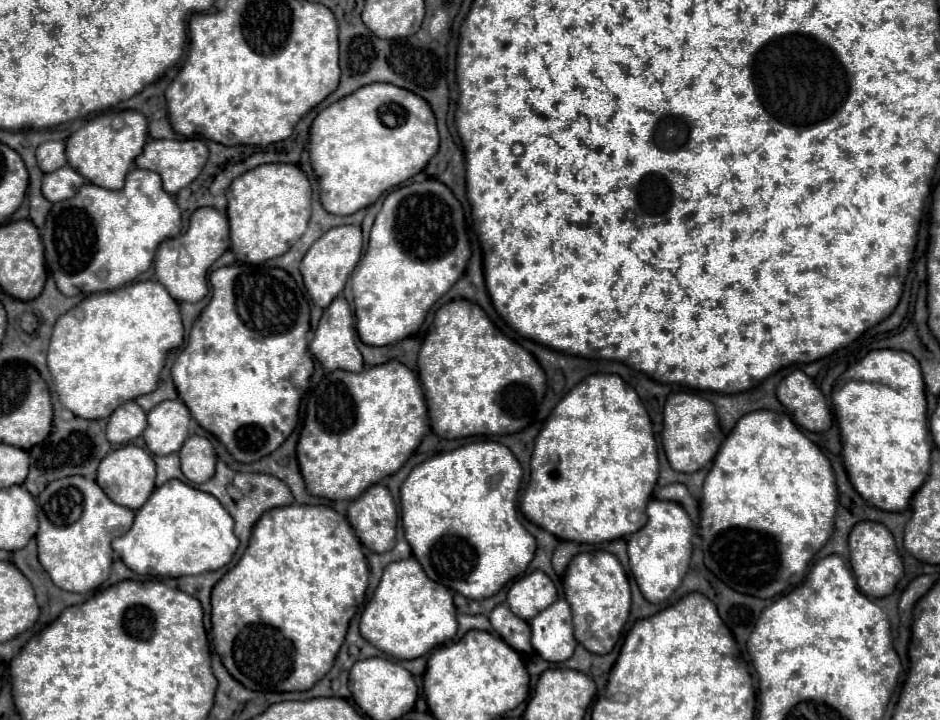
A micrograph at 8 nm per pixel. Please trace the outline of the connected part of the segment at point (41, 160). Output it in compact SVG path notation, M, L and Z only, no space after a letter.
M47 141L37 147L37 163L43 173L57 171L59 167L67 165L65 157L65 143L61 141Z

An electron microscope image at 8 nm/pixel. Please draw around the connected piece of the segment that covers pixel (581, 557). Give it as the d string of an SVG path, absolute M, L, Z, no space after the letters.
M593 551L579 553L571 559L563 581L565 599L571 605L575 639L591 653L605 655L615 647L629 619L631 591L627 575L613 553Z

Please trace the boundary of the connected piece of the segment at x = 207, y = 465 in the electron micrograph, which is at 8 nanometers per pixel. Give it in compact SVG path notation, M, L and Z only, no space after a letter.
M193 435L189 437L181 451L181 471L193 483L205 483L215 475L215 449L209 439Z

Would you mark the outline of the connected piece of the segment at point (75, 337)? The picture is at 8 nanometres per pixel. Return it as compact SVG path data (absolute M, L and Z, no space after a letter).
M139 281L117 291L85 297L77 307L57 319L47 351L47 365L57 381L55 391L61 405L83 419L107 419L125 401L147 395L157 387L167 355L182 345L184 335L179 305L157 281Z

